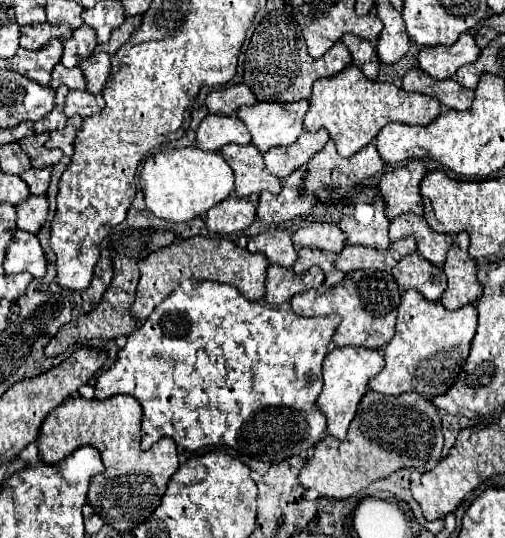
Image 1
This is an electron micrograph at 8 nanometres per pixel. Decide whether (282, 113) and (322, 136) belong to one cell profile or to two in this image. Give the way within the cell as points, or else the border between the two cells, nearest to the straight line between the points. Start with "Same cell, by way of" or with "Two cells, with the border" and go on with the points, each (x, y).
Two cells, with the border (263, 155), (270, 148), (290, 146), (290, 144), (298, 140), (304, 130)

